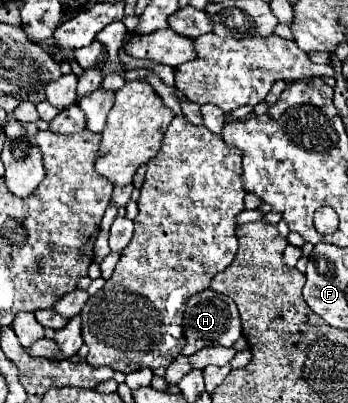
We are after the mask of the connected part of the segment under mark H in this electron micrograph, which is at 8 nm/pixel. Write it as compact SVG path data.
M205 290L189 298L189 306L185 308L185 338L187 346L183 348L183 356L193 356L205 346L233 346L241 338L241 318L237 312L237 304L231 302L229 296L217 294L213 290Z

